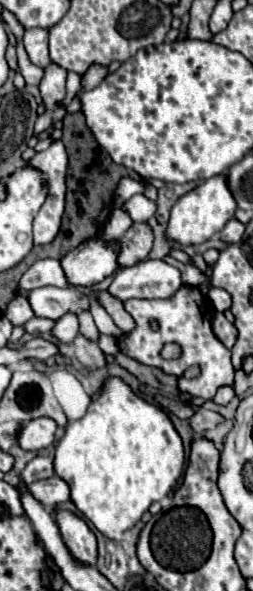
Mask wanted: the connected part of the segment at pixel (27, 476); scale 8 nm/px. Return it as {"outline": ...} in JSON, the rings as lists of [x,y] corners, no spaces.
{"outline":[[[36,456],[34,460],[30,460],[26,464],[26,468],[22,470],[20,478],[22,482],[30,484],[30,482],[36,482],[36,480],[42,480],[42,478],[50,478],[54,474],[54,468],[52,468],[52,456]]]}

